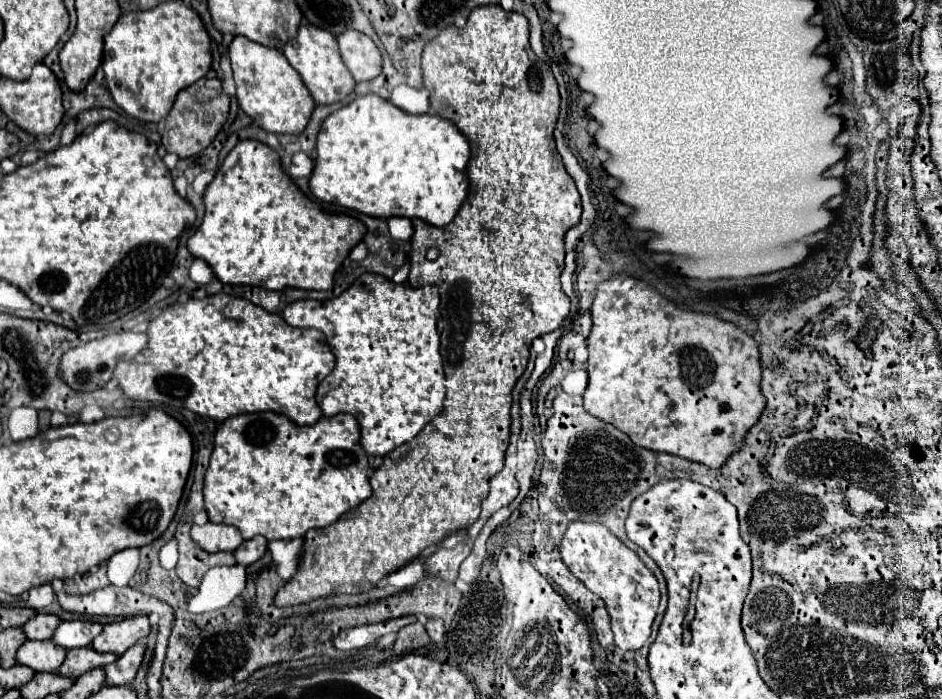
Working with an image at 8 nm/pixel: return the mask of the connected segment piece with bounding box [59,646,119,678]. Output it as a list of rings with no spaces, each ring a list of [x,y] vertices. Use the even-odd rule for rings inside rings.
[[[85,646],[85,648],[75,648],[67,652],[65,662],[59,668],[59,674],[67,676],[67,678],[79,678],[83,672],[91,670],[91,668],[99,668],[99,666],[107,666],[111,662],[115,662],[119,656],[115,654],[99,654],[93,648]]]

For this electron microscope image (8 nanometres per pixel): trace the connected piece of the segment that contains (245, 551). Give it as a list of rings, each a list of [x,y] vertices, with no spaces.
[[[255,536],[251,540],[245,540],[233,554],[235,554],[237,564],[249,566],[255,560],[259,560],[265,554],[265,550],[267,550],[267,540],[263,536]]]

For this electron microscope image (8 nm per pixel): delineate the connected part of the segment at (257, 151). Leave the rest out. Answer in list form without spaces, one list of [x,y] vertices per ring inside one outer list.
[[[243,140],[227,154],[203,198],[205,218],[197,232],[187,240],[187,248],[193,256],[205,260],[223,284],[249,284],[265,290],[331,290],[333,274],[367,232],[365,224],[357,218],[323,212],[315,200],[307,198],[289,180],[277,152],[257,140]]]

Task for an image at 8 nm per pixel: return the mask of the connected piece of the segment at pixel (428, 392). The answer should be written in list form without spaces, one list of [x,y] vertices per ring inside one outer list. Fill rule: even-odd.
[[[379,274],[359,276],[343,294],[329,300],[299,300],[283,310],[287,324],[295,328],[321,330],[331,346],[337,364],[335,370],[321,382],[317,402],[325,416],[349,412],[359,420],[361,444],[367,454],[385,456],[397,446],[413,440],[425,424],[429,424],[441,410],[445,400],[445,374],[439,354],[441,312],[439,292],[435,286],[411,288],[395,284]]]

